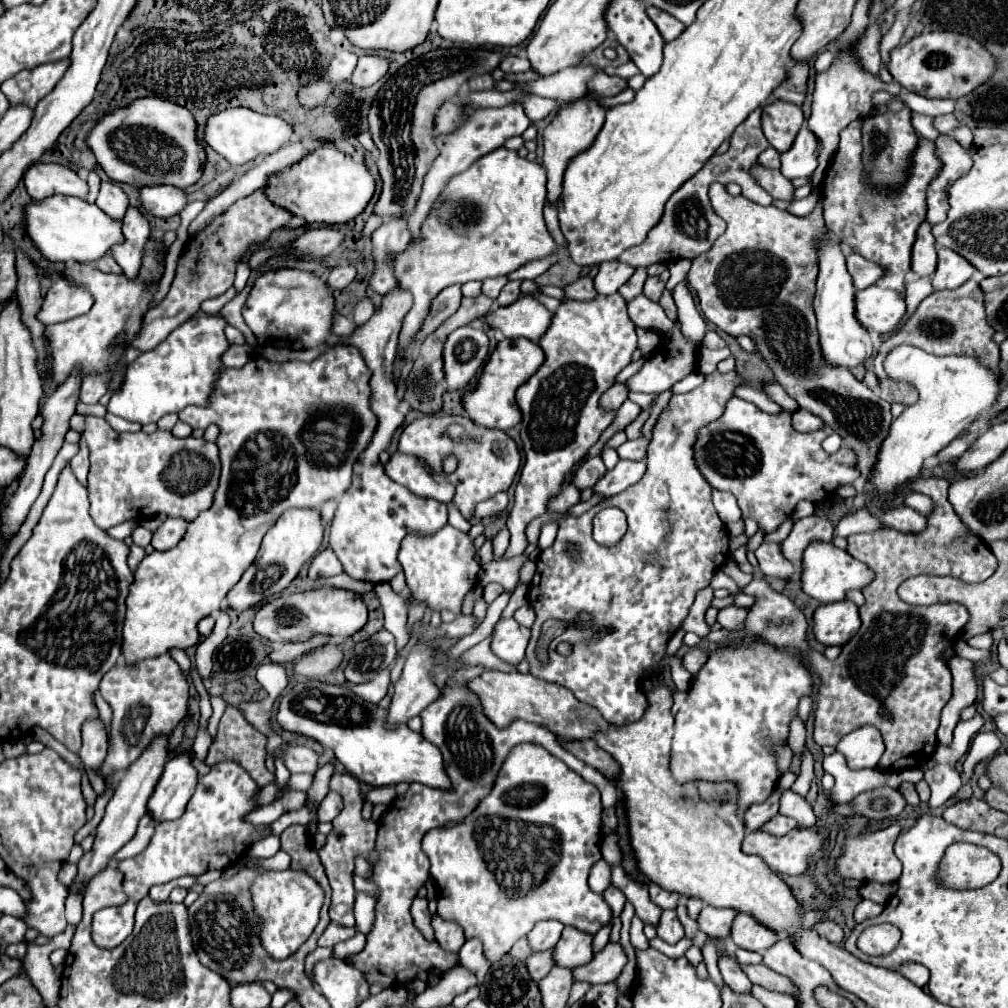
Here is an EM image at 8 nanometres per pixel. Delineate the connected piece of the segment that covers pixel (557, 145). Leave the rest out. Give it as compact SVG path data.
M586 93L586 97L566 103L562 111L558 111L556 119L544 129L544 135L542 135L544 137L544 163L542 165L548 171L548 187L546 187L548 203L552 205L558 203L560 193L562 193L562 179L568 169L568 163L594 143L596 133L600 133L604 125L604 115L606 115L606 109L594 101L594 93Z

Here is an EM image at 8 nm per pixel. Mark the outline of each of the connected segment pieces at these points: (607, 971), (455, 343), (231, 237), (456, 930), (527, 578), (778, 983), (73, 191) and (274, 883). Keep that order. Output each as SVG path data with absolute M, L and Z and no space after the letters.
M608 941L606 947L598 951L588 965L574 969L574 977L576 981L588 981L590 985L608 983L620 975L626 963L628 963L628 957L624 953L624 947L620 943Z
M458 327L444 343L444 379L448 389L466 389L488 355L488 335L480 327Z
M260 189L252 193L250 197L236 201L226 213L216 217L216 221L212 221L212 225L208 225L204 233L198 233L184 247L184 253L178 259L176 277L172 281L172 287L166 299L144 315L142 327L130 347L142 353L154 349L158 343L162 343L170 335L172 329L176 329L184 319L190 319L200 309L202 301L218 297L224 291L228 291L234 281L236 259L244 257L248 247L266 241L274 229L282 229L290 217L292 213L284 209L276 209L276 205L272 205L264 197L264 193L260 193Z
M438 913L432 915L432 927L434 927L434 937L442 949L456 953L466 941L460 925L456 921L444 921Z
M528 560L520 569L520 583L524 583L524 585L528 585L531 583L532 577L534 577L534 573L536 573L537 566L536 562Z
M738 963L738 967L748 975L748 979L756 985L762 985L764 989L770 989L770 991L784 991L784 993L792 993L792 981L788 981L788 977L780 977L780 973L768 969L766 965L742 965Z
M34 163L24 173L24 185L34 201L50 195L74 195L86 197L88 185L78 177L76 171L58 163Z
M300 869L286 871L264 871L252 885L252 899L256 903L256 913L262 917L264 949L276 959L286 959L292 955L314 931L318 923L318 913L324 903L324 891L314 877Z

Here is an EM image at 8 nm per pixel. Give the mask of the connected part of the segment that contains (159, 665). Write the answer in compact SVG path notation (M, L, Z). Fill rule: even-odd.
M166 653L152 661L144 661L140 669L128 669L124 663L114 665L100 681L100 693L114 709L112 717L112 747L104 759L102 775L126 769L136 761L150 739L158 733L172 733L176 725L186 717L188 707L188 681L178 663Z

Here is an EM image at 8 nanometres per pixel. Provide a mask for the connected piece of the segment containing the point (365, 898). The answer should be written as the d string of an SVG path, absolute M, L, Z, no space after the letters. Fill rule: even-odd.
M356 893L356 903L354 903L354 917L356 917L356 929L362 931L364 935L372 927L372 909L374 909L374 899L366 893Z

